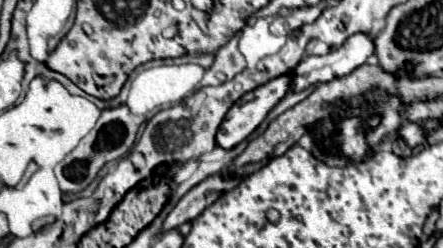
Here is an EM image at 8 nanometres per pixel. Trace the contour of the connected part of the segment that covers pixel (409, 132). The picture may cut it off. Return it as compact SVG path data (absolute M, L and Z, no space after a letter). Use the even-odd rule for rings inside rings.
M407 122L407 124L403 124L403 128L399 128L399 136L401 136L411 148L417 146L417 144L423 144L423 142L425 142L425 132L423 132L421 126L415 124L415 122Z

